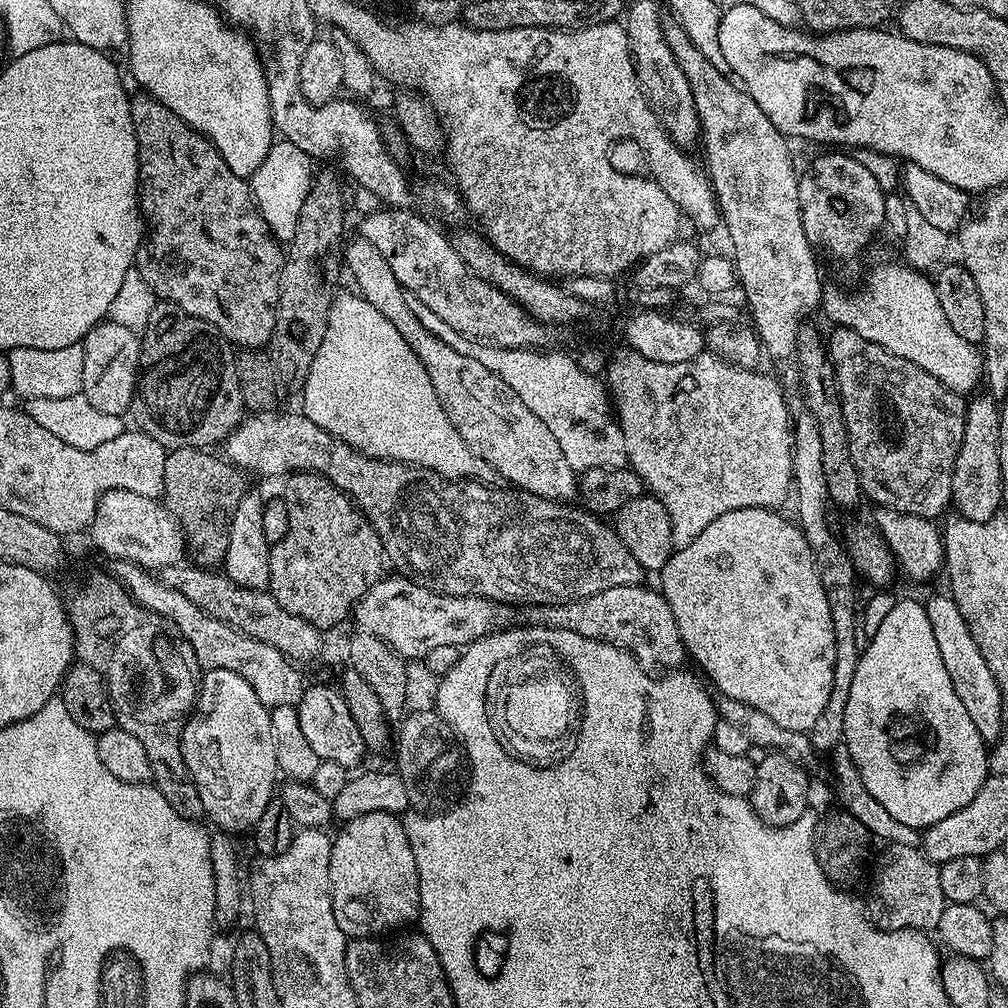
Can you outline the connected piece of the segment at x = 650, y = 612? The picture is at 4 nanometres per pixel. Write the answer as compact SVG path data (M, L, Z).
M640 584L630 586L614 586L610 590L602 590L598 594L590 594L581 600L572 600L568 604L546 604L529 607L527 623L532 626L546 628L561 628L574 634L582 634L591 640L601 640L628 652L645 670L664 668L660 670L676 670L683 660L686 660L686 649L678 634L678 622L674 622L674 614L670 614L668 601L655 587L644 588Z

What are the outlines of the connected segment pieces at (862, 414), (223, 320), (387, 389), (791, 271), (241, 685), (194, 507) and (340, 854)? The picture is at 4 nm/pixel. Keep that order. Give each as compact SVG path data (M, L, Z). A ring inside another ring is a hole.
M836 326L831 330L833 331L832 337L827 337L826 347L828 355L832 357L832 363L836 369L836 385L840 387L840 405L842 406L842 414L846 422L846 430L850 434L850 454L854 458L854 466L858 470L861 493L867 499L869 496L873 500L871 503L876 506L893 508L899 512L914 514L915 516L936 518L936 515L944 507L949 507L952 467L954 466L956 455L960 449L960 443L964 437L964 410L966 404L962 399L961 393L948 389L938 378L932 377L930 373L927 373L924 369L920 369L914 362L907 361L906 358L892 354L890 350L886 350L874 342L867 341L866 338L862 338L862 335L856 333L854 329Z
M147 94L133 95L132 121L140 155L140 210L146 225L146 242L136 251L135 271L146 278L161 301L176 304L186 314L202 318L219 330L229 344L240 350L260 350L274 329L280 297L280 275L285 249L268 230L256 208L249 181L234 174L215 146L178 114Z
M340 294L333 299L330 306L324 341L318 346L317 356L310 366L308 379L302 387L302 393L304 393L303 416L310 418L310 422L314 422L314 426L322 426L331 436L339 436L342 442L353 445L360 452L375 456L377 460L396 460L400 464L411 462L413 465L429 468L431 472L437 472L445 480L457 481L461 478L475 477L478 459L466 445L461 443L458 431L452 428L451 423L445 419L443 407L437 403L434 386L429 380L430 375L426 372L426 367L420 364L414 350L407 347L406 339L402 338L398 330L370 302L364 300L363 296L359 294Z
M679 21L664 23L666 44L675 60L682 67L694 96L701 129L701 145L704 144L704 161L709 180L719 202L721 223L732 244L730 252L737 281L744 290L750 308L750 323L760 336L760 346L776 360L795 357L796 339L804 318L819 309L823 301L824 284L820 282L815 251L802 226L800 184L792 178L789 164L787 137L777 130L762 108L754 102L729 75L714 66L712 62L691 42Z
M210 668L200 678L195 716L196 720L185 723L180 745L202 798L204 816L225 833L247 833L262 818L278 788L270 709L250 690L246 678L238 678L230 670Z
M202 448L171 449L164 467L162 500L180 522L191 563L198 568L216 570L223 565L230 522L234 518L234 510L238 510L238 502L242 502L246 485L239 468L229 464L227 459L211 456L210 453Z
M376 812L376 813L362 814L361 816L354 818L353 820L343 821L343 823L339 825L339 827L340 827L340 833L338 834L335 833L332 842L332 849L330 850L330 874L328 875L328 877L330 878L330 890L332 891L332 913L334 914L334 922L338 922L338 926L340 927L340 929L342 929L342 931L344 931L345 937L380 938L383 937L385 934L392 934L395 933L397 930L403 929L405 926L408 926L408 925L403 926L403 924L408 924L411 922L411 920L413 923L413 921L415 921L420 914L420 887L418 886L418 878L420 877L420 875L418 874L418 866L414 862L414 850L410 850L410 838L408 837L408 835L406 834L406 830L404 829L404 820L401 819L399 815L392 815L386 812Z

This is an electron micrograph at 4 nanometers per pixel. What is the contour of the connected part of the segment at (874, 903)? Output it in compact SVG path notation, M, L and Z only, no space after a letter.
M889 844L882 848L882 854L877 858L870 880L868 900L865 899L864 908L869 923L873 928L882 932L903 931L933 931L939 918L942 916L947 900L942 894L942 882L939 865L933 863L925 856L919 847L902 846L901 844Z

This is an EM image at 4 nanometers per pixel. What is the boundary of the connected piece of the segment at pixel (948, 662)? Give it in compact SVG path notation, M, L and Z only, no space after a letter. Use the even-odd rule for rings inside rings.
M948 594L930 597L926 600L926 607L930 630L934 630L934 642L938 642L938 654L942 654L946 674L950 674L950 682L954 682L954 694L962 698L962 706L966 706L970 722L978 726L980 737L985 742L999 740L1002 734L1002 694L990 666L986 666L986 658L982 658L982 650L978 650L978 642L974 642L974 634L970 634L970 626L966 626L966 618L962 618L962 610L958 610Z

